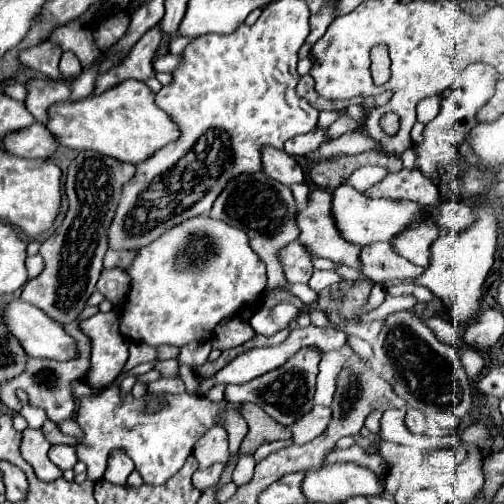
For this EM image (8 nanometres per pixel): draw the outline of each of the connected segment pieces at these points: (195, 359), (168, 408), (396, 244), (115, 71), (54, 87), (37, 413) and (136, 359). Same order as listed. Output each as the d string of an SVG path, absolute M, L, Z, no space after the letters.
M210 341L197 342L195 345L188 347L187 345L180 349L178 360L188 365L191 369L204 364L212 350Z
M119 380L109 382L93 396L79 398L77 424L83 436L77 440L77 458L87 464L89 480L99 480L103 476L113 450L125 450L145 484L165 484L185 464L195 442L217 424L217 418L225 406L225 400L211 402L207 398L183 392L161 396L163 406L151 412L147 408L149 400L149 394L138 399L131 393L123 396Z
M419 222L417 226L407 228L393 240L393 248L399 256L407 258L409 262L427 268L429 266L429 248L433 240L437 240L439 228L435 224Z
M155 26L133 46L131 54L119 66L113 66L107 74L97 76L93 96L107 88L115 88L117 84L121 84L129 78L137 78L143 82L149 76L153 76L151 62L153 62L153 54L155 54L159 42L161 42L161 32L159 32L159 26Z
M35 78L27 84L27 88L29 88L29 94L27 94L25 106L35 116L35 120L41 124L47 124L49 106L57 104L57 102L67 102L69 94L71 94L67 84L61 84L55 80L37 80Z
M25 406L25 408L21 408L19 414L27 420L29 428L41 428L41 424L47 420L45 412L39 410L39 408L33 408L33 406Z
M131 342L129 344L129 360L125 362L121 374L129 372L131 368L135 368L141 362L153 362L153 360L157 360L157 350L155 348L147 346L147 344L141 344L141 342Z

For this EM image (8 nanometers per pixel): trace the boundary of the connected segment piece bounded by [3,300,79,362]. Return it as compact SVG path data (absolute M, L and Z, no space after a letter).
M11 300L3 306L3 316L5 316L5 324L7 324L9 332L19 338L19 342L23 344L23 348L29 356L33 356L33 358L53 358L57 362L77 358L77 354L79 354L77 344L65 332L63 324L57 324L53 318L45 316L45 312L41 312L33 304L23 302L23 300Z

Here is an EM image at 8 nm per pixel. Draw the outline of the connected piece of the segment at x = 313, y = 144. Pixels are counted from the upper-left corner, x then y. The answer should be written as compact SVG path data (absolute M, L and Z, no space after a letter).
M315 127L310 132L303 134L303 136L295 136L291 140L285 142L285 150L291 154L291 156L305 156L305 154L311 154L315 152L321 144L329 142L327 138L326 130Z

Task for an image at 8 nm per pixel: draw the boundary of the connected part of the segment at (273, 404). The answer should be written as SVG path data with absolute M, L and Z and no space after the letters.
M315 346L301 348L301 352L295 352L281 368L275 368L273 372L267 372L265 376L253 378L239 386L227 386L225 388L225 400L231 402L255 402L259 404L271 418L275 418L279 424L291 426L295 420L299 420L303 414L307 414L313 408L313 394L315 394L315 378L317 378L317 366L323 352Z

